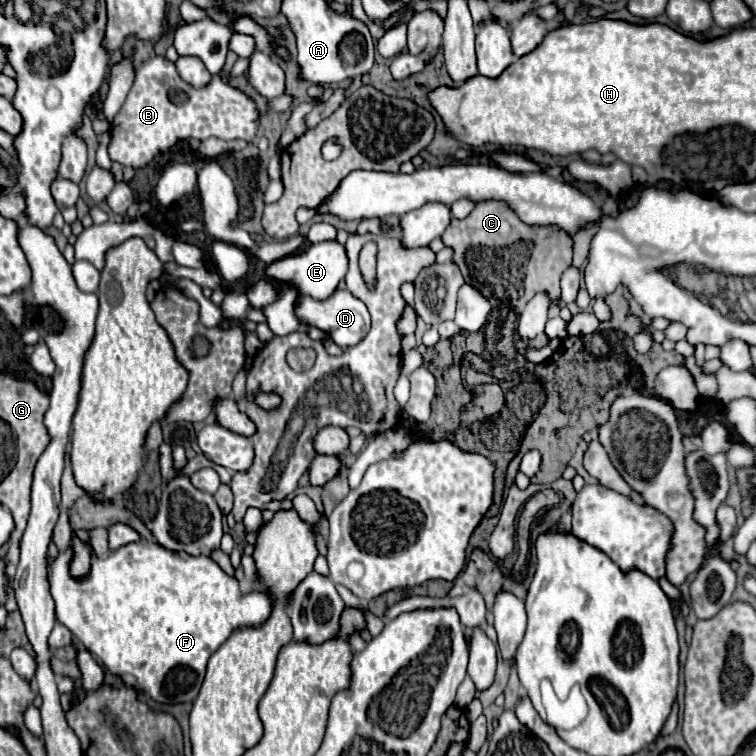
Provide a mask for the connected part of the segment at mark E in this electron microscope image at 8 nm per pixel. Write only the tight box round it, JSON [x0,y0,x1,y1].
[266,240,348,300]

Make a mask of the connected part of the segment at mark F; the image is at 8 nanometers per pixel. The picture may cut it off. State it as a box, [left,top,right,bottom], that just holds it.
[48,542,274,704]

